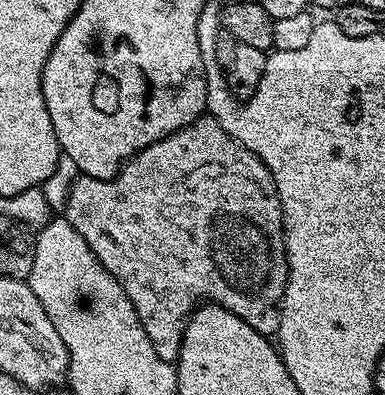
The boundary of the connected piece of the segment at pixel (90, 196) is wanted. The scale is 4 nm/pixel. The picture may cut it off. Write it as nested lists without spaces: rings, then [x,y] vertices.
[[[215,116],[198,117],[190,124],[186,124],[186,128],[142,148],[142,152],[138,152],[121,166],[115,178],[92,178],[88,174],[76,176],[72,187],[68,190],[68,203],[64,206],[63,217],[75,228],[78,236],[86,240],[94,256],[98,256],[102,268],[106,268],[106,272],[110,272],[110,276],[114,276],[114,280],[122,284],[130,304],[134,304],[134,312],[138,312],[138,320],[146,336],[150,336],[154,344],[154,352],[158,352],[162,360],[175,363],[177,356],[180,355],[184,324],[192,315],[193,310],[205,300],[234,312],[234,316],[246,320],[246,324],[250,324],[254,332],[272,336],[279,331],[280,301],[288,279],[288,254],[284,251],[284,213],[278,196],[278,188],[274,184],[274,176],[270,168],[262,164],[257,154],[250,152],[242,144],[238,144],[238,140],[230,137],[222,128],[222,124],[218,124]]]

